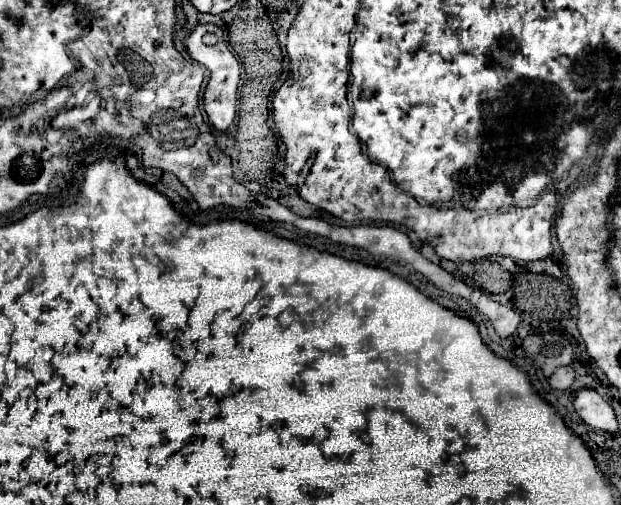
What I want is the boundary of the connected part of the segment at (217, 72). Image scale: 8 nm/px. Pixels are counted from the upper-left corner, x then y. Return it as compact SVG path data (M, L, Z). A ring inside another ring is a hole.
M198 24L186 38L186 50L194 60L202 62L210 70L210 82L204 92L204 110L216 130L226 130L234 122L234 114L236 114L236 90L238 90L238 80L240 80L238 60L228 50L224 42L224 32L214 24ZM204 40L218 40L218 42L206 44Z

